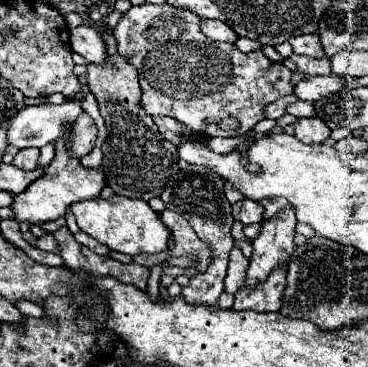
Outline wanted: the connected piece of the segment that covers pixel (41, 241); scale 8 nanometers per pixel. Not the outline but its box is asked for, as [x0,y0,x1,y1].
[36,234,60,254]

